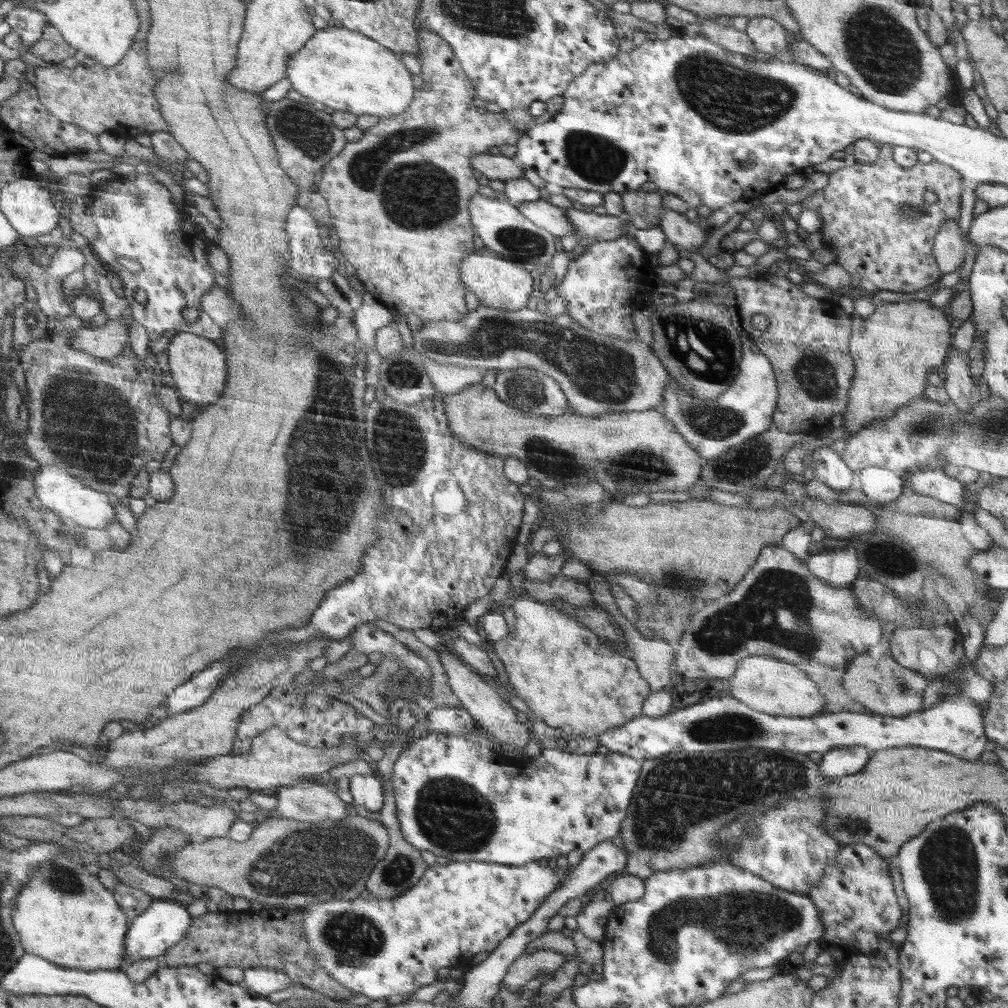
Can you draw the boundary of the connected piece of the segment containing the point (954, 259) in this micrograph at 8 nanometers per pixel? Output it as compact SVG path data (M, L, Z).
M946 221L938 229L933 240L932 254L942 274L948 274L962 266L965 256L965 242L956 221Z

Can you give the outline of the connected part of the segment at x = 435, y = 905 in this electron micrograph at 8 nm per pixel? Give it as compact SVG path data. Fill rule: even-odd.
M480 861L454 862L447 863L446 865L435 864L432 867L428 867L422 878L412 888L409 888L407 892L395 896L393 899L378 898L374 895L370 895L368 898L362 898L361 895L358 895L356 898L350 900L318 901L318 904L304 906L305 913L303 914L304 920L302 920L304 935L306 935L306 941L308 941L310 949L316 953L315 963L321 966L326 972L329 972L329 975L333 976L334 981L338 982L338 984L354 991L356 996L359 997L359 1000L373 1001L386 999L393 995L404 996L409 993L414 994L415 991L423 986L437 982L436 972L438 972L439 968L444 968L445 966L452 968L458 962L473 959L480 952L495 950L500 945L500 940L504 942L510 935L514 934L518 927L532 919L533 912L544 904L545 900L553 894L553 890L556 890L561 885L567 872L572 867L575 866L569 865L568 869L556 867L553 871L548 865L540 866L537 861L526 863L522 866Z

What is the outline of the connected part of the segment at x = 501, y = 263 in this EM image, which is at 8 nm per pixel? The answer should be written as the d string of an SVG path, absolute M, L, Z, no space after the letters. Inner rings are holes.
M481 246L478 250L472 251L466 259L461 260L462 280L465 287L474 292L480 304L492 308L502 308L508 311L517 311L527 306L530 294L536 292L532 286L532 276L526 272L521 265L506 260L497 252L490 251Z

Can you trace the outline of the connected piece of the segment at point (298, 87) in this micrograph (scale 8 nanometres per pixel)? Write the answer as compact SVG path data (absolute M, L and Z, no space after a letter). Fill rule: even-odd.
M337 24L318 30L317 35L314 35L309 43L289 58L286 65L286 78L300 95L313 102L323 103L334 111L346 111L358 117L374 115L384 118L402 114L414 100L412 76L404 68L404 64L394 56L394 52L364 34L352 32Z

